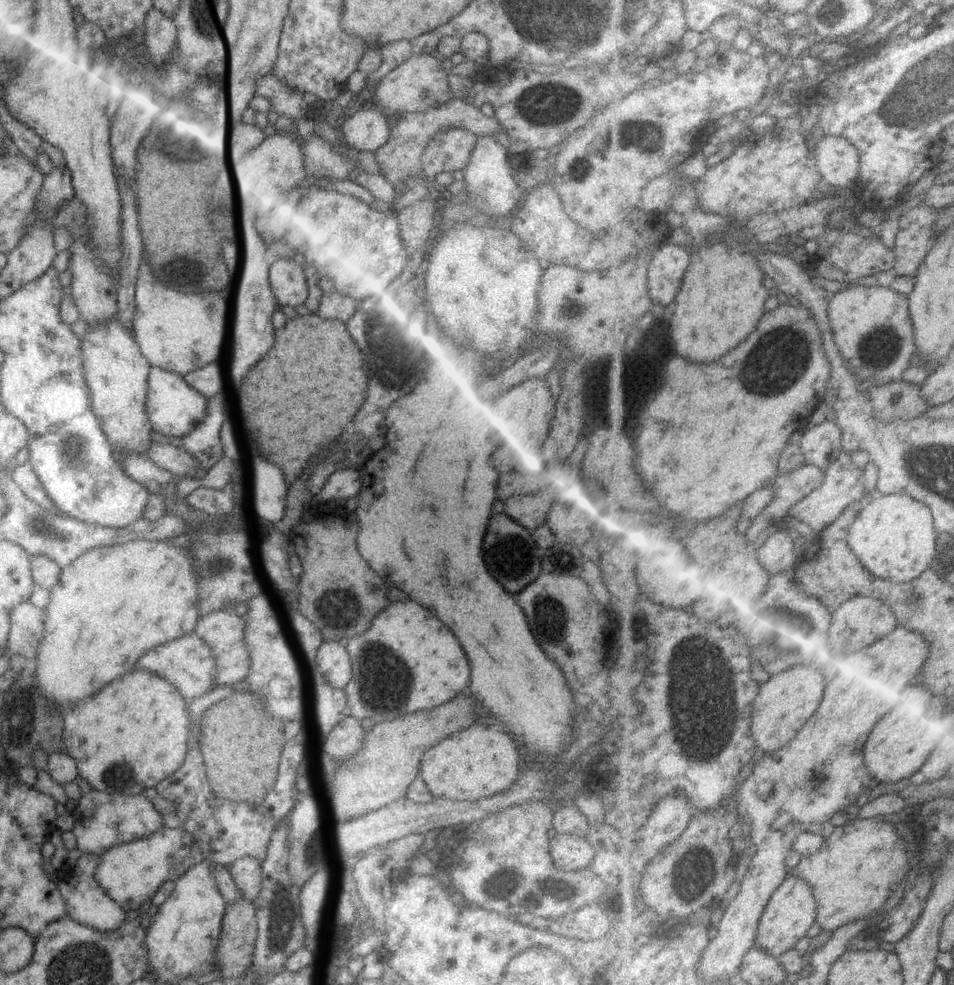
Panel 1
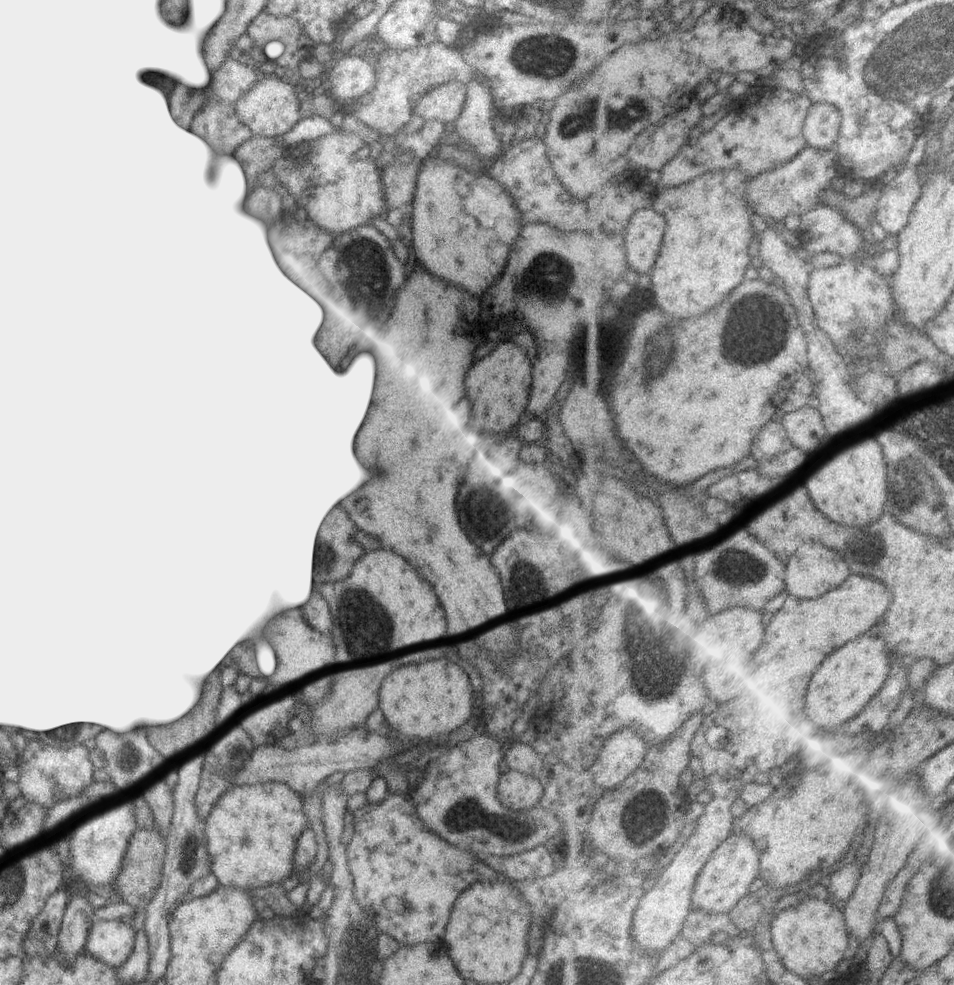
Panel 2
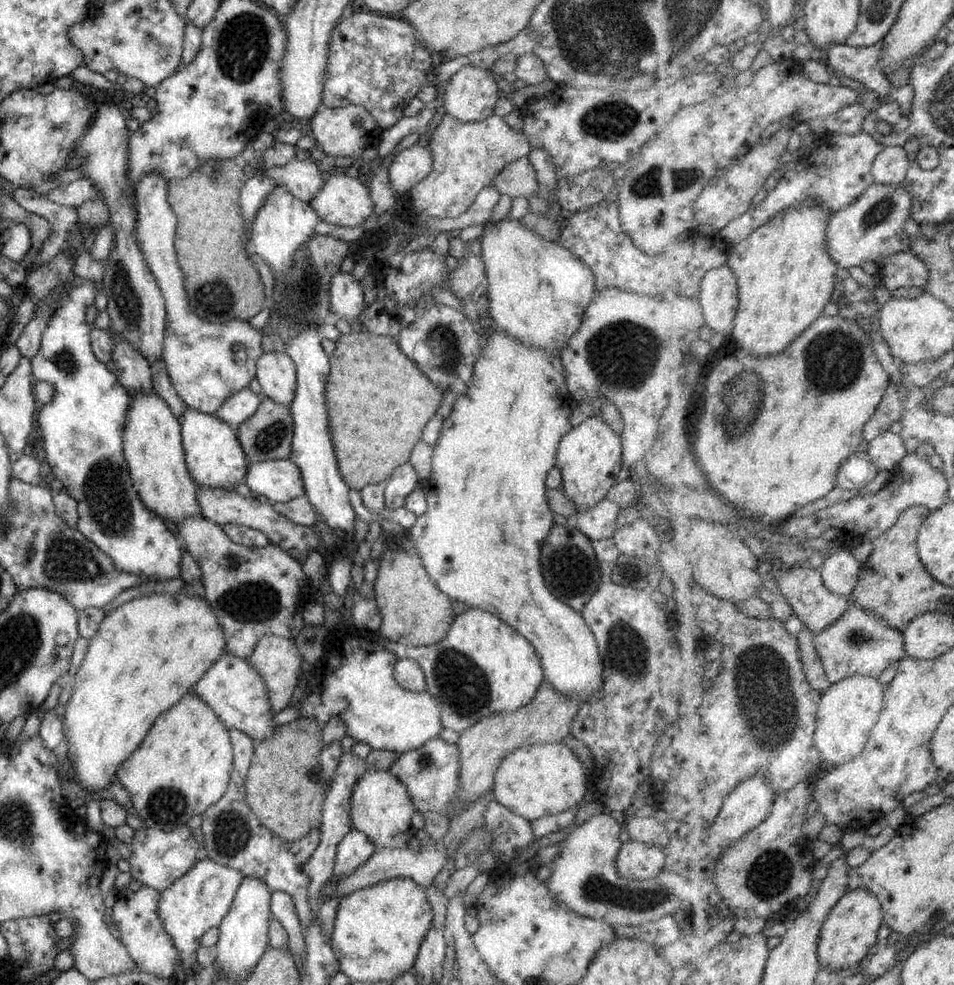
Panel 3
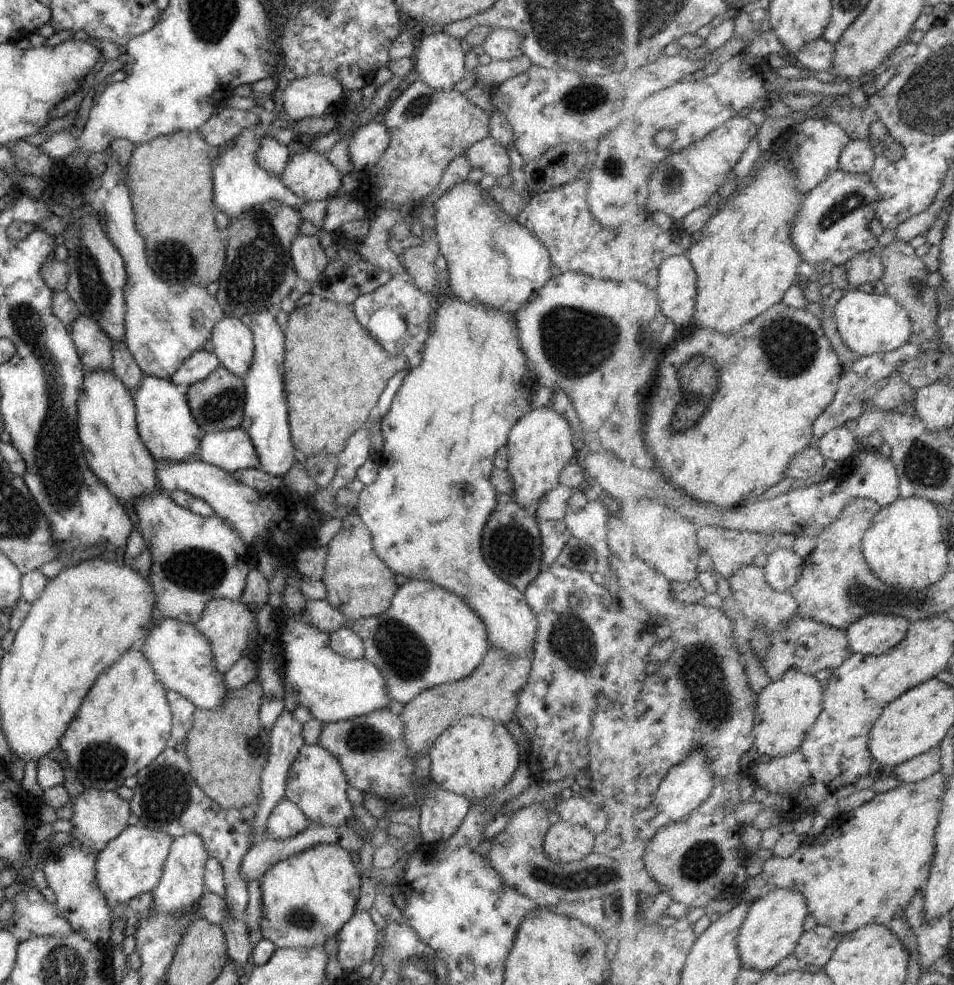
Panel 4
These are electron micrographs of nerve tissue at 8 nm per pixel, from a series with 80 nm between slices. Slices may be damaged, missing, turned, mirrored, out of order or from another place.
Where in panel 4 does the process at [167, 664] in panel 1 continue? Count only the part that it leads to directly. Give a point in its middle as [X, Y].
[183, 660]

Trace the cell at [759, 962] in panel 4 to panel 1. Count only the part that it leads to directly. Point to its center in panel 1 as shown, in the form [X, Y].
[792, 911]

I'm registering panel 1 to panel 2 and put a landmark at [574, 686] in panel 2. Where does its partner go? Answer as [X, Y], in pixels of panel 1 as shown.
[622, 748]

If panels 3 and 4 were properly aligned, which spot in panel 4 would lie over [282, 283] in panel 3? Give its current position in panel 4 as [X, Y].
[240, 250]

